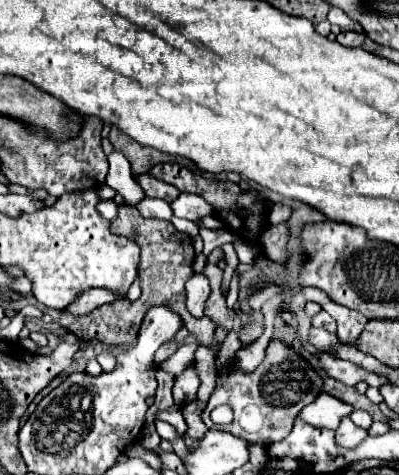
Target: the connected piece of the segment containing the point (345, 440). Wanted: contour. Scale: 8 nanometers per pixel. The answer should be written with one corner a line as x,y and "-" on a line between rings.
343,416
339,428
335,430
335,440
339,446
343,448
355,448
357,444
363,442
363,438
367,436
367,430
361,430
359,426
355,426
349,416

